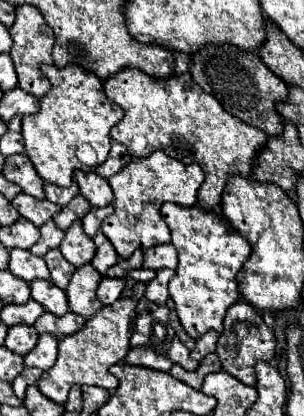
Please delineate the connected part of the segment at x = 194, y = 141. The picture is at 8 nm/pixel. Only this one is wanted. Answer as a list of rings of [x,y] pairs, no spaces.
[[[123,70],[103,86],[107,98],[125,114],[121,122],[111,128],[111,138],[121,142],[131,156],[141,158],[163,150],[171,158],[191,160],[201,166],[205,180],[199,188],[197,206],[205,210],[219,206],[229,176],[253,176],[253,158],[263,150],[269,136],[225,112],[211,94],[193,82],[191,74],[173,74],[165,80],[155,80],[139,70]]]

